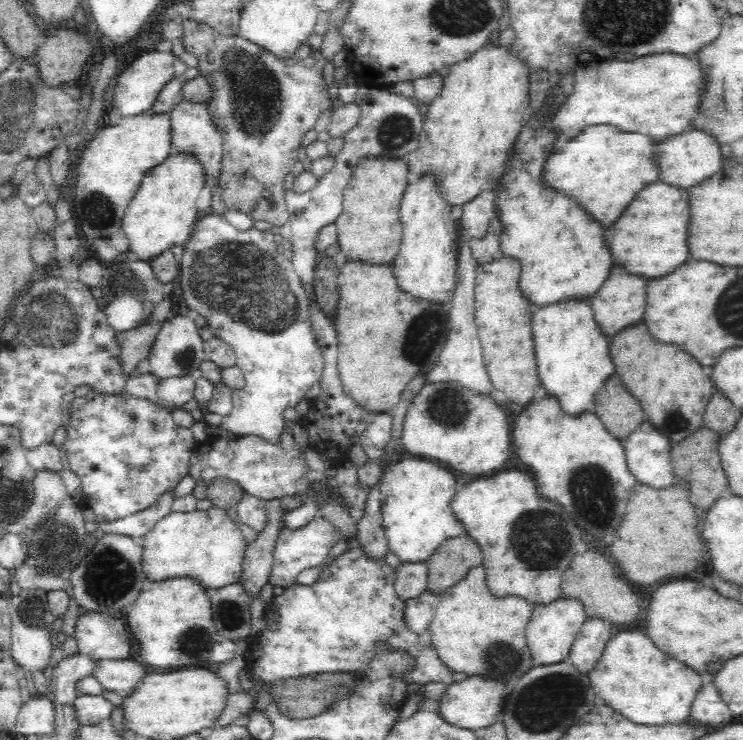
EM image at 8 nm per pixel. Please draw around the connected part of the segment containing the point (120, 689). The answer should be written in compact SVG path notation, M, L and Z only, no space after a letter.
M132 658L97 660L91 676L102 685L103 690L116 692L118 696L123 697L129 695L133 686L142 680L144 668L138 666Z

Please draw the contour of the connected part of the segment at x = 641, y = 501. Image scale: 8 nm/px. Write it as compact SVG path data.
M677 482L674 486L666 488L664 492L654 492L643 484L636 484L628 499L628 512L624 526L616 532L614 548L610 548L612 558L616 560L616 568L622 572L627 582L636 582L638 586L652 586L662 582L664 578L678 578L682 574L690 574L698 570L698 566L704 562L706 550L702 550L702 540L698 536L698 518L696 510L689 499L687 483Z

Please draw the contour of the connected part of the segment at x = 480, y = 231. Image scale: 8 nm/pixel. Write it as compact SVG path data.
M484 192L463 207L461 227L471 240L486 238L490 217L494 214L495 206L494 195Z

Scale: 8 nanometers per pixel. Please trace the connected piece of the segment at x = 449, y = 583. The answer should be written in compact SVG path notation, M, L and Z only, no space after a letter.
M463 533L459 538L444 542L444 544L436 550L436 554L425 563L427 564L428 571L427 591L432 596L440 598L448 589L458 584L460 580L464 580L472 568L482 566L483 557L480 547L475 542L468 539L468 536Z

